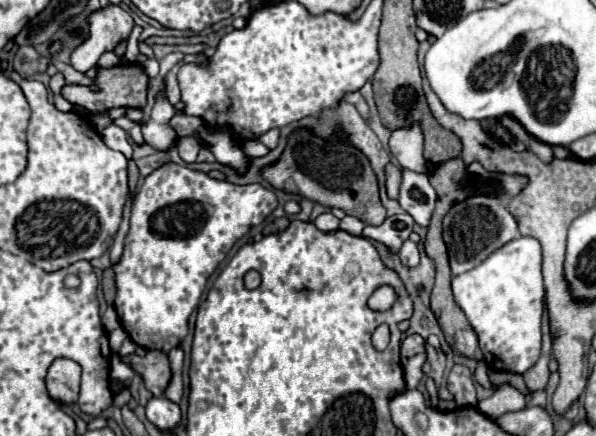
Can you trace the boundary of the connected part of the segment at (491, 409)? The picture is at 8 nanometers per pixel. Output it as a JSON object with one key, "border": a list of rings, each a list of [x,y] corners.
{"border":[[[499,386],[495,390],[493,396],[489,396],[487,400],[481,402],[481,412],[489,418],[493,416],[499,416],[499,414],[505,414],[505,412],[517,412],[517,410],[523,410],[527,406],[527,398],[515,390],[513,386]]]}

